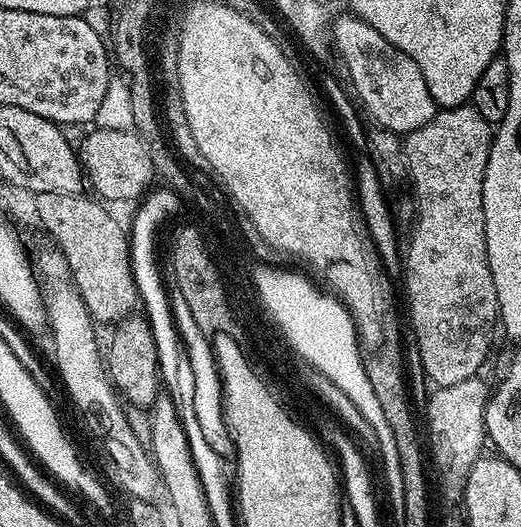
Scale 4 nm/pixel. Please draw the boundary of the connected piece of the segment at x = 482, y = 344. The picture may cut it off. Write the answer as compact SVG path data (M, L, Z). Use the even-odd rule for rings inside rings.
M471 103L462 104L458 108L442 108L437 111L426 126L418 130L407 133L403 137L404 163L406 173L412 179L412 196L416 199L416 225L412 228L412 237L408 240L408 252L406 248L406 263L402 268L402 279L408 287L408 312L412 315L412 332L416 335L416 348L420 351L420 364L424 367L424 372L433 381L435 387L454 386L454 382L466 382L466 378L477 375L484 364L484 359L488 356L488 351L492 348L492 327L497 327L498 298L494 290L494 278L490 274L490 262L488 261L488 251L486 250L486 222L484 221L484 207L482 206L482 182L486 174L486 162L490 158L490 146L494 135L493 125L478 114L478 110L472 107Z

